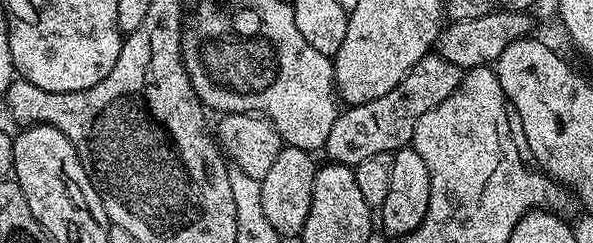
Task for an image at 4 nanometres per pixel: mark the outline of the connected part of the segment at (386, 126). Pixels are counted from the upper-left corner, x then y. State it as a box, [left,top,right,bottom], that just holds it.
[323,53,464,168]

